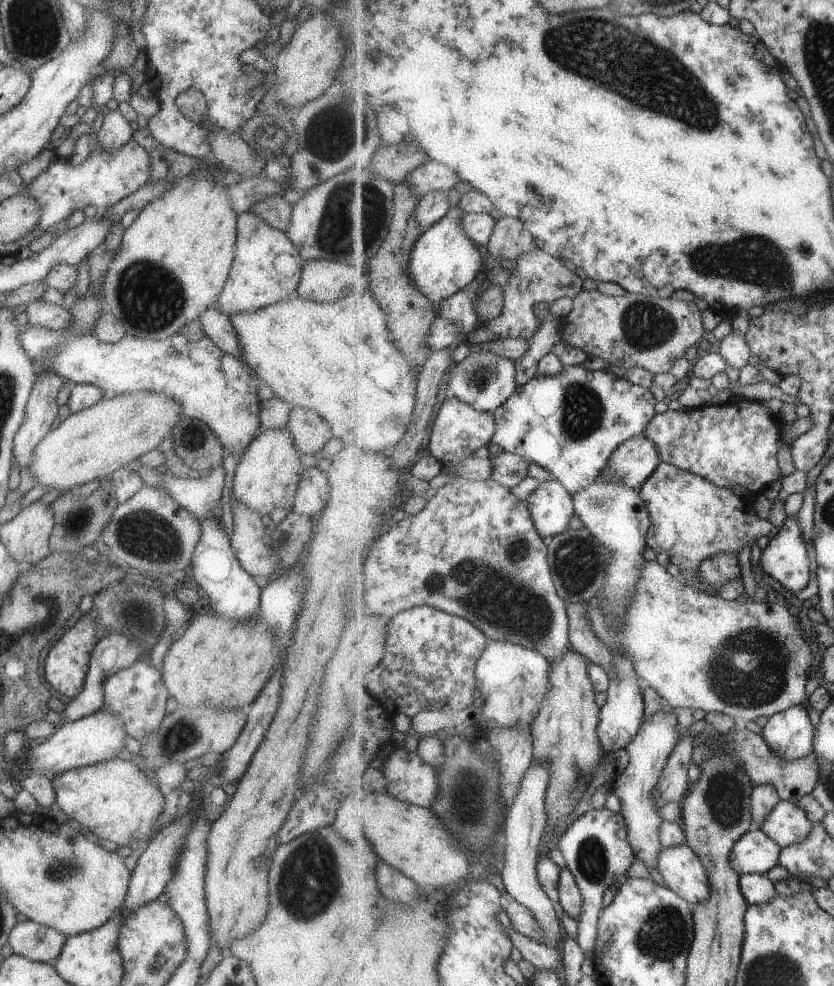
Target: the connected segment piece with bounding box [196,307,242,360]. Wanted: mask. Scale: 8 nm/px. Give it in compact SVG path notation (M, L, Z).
M210 307L196 319L200 321L206 336L210 337L222 352L241 360L241 348L234 327L226 313L218 310L217 307Z

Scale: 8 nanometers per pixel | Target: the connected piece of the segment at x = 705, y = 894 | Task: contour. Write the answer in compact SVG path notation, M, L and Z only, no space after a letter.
M688 843L664 848L658 869L667 886L678 892L693 906L710 900L713 893L711 876L701 855Z

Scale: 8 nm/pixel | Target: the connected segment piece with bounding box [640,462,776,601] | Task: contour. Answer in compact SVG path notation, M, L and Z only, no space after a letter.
M663 462L640 491L653 518L648 545L656 553L666 552L671 562L682 570L682 578L696 589L722 595L731 601L740 598L746 592L746 584L741 576L718 589L706 587L697 577L697 572L707 558L716 557L718 553L739 554L748 544L751 547L756 544L762 536L773 536L776 532L774 524L769 519L760 518L754 504L742 500L734 490L719 487L702 475L670 463Z

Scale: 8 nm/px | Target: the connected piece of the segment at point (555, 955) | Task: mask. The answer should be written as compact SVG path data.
M507 928L506 932L514 939L515 946L522 951L528 961L538 968L556 970L563 961L561 946L548 946L522 934L516 928Z

